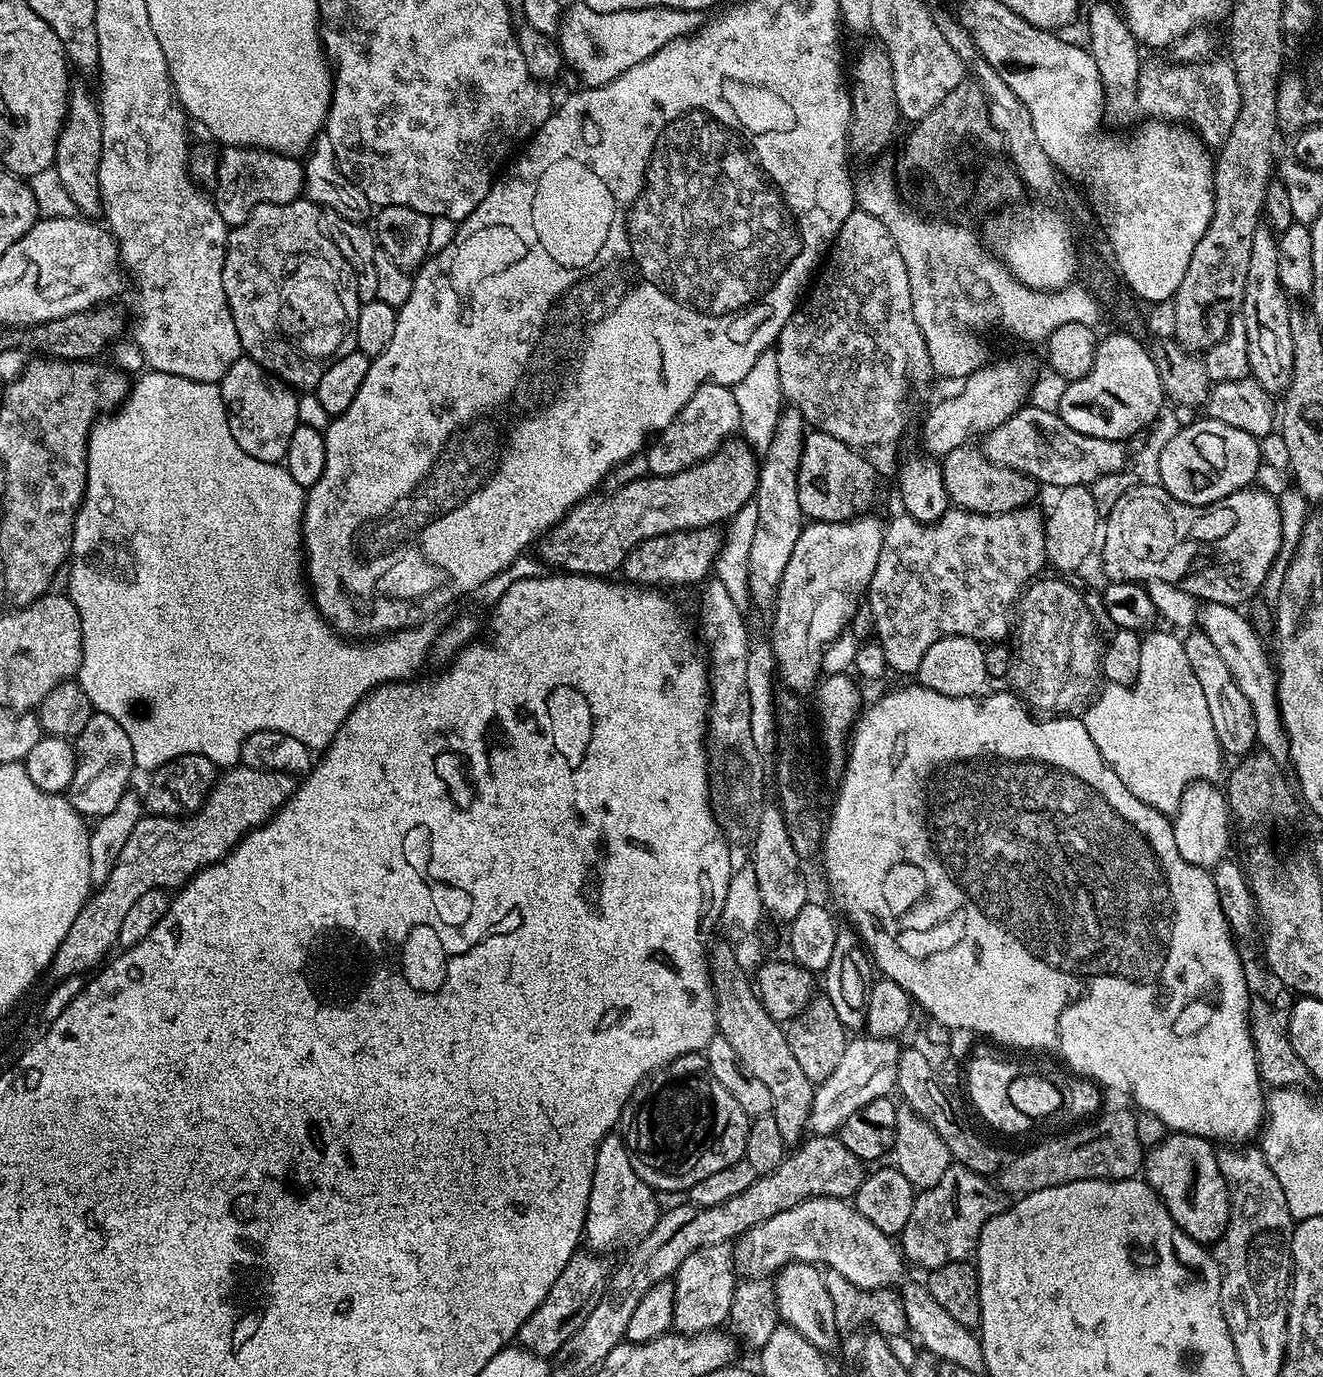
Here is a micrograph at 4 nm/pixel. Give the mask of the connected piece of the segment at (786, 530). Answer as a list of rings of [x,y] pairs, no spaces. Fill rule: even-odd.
[[[793,408],[783,411],[777,420],[768,452],[758,468],[755,494],[758,500],[758,524],[749,558],[750,595],[756,604],[769,603],[773,599],[782,571],[801,536],[804,515],[798,505],[797,474],[805,435],[806,421],[801,412]]]

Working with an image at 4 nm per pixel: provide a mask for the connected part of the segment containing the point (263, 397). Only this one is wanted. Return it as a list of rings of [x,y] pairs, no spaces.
[[[247,358],[236,360],[218,381],[218,387],[224,407],[228,410],[228,425],[230,434],[234,434],[234,442],[238,442],[246,454],[262,462],[281,463],[296,425],[300,423],[297,393],[283,380],[276,379]]]

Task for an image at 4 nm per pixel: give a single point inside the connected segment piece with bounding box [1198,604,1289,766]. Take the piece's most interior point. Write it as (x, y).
(1239, 646)

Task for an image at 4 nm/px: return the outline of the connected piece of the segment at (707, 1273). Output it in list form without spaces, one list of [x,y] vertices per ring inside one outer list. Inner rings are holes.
[[[711,1244],[705,1248],[699,1248],[694,1250],[694,1254],[690,1254],[690,1258],[686,1258],[686,1262],[682,1262],[682,1266],[678,1266],[674,1277],[674,1318],[672,1319],[672,1328],[675,1329],[679,1335],[693,1336],[699,1332],[711,1332],[720,1326],[720,1323],[725,1323],[728,1320],[730,1314],[730,1306],[732,1305],[732,1299],[736,1297],[736,1285],[738,1283],[738,1277],[736,1277],[736,1268],[732,1265],[732,1256],[728,1253],[730,1250],[728,1244]]]

